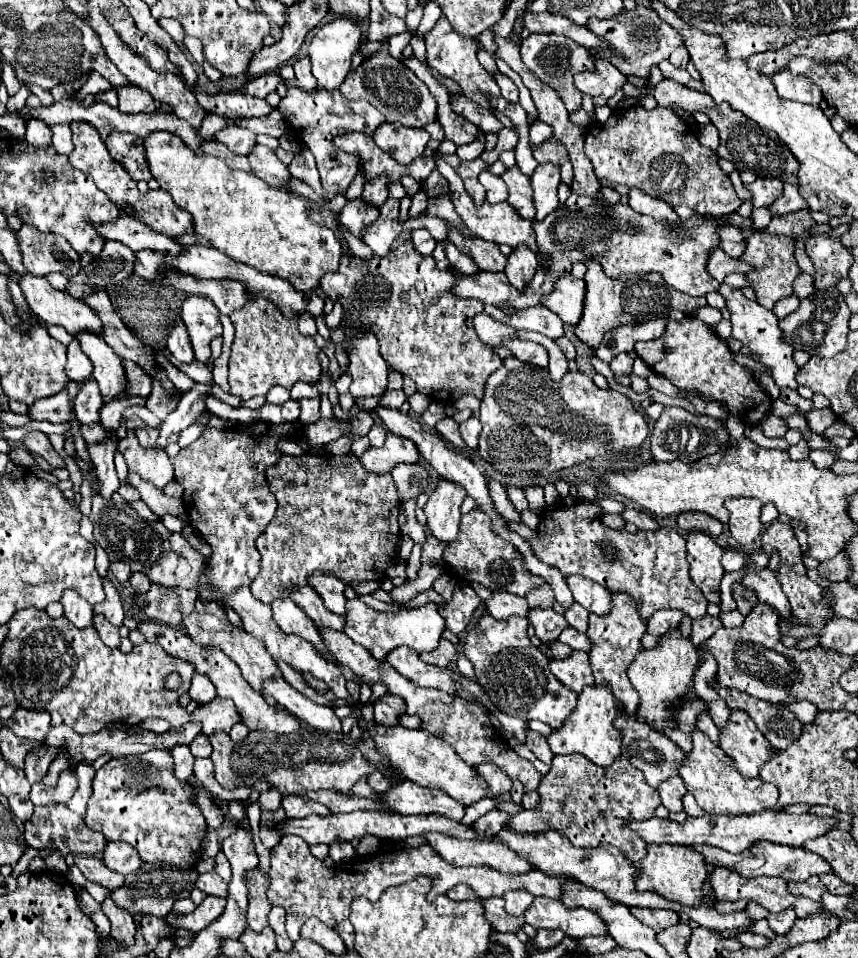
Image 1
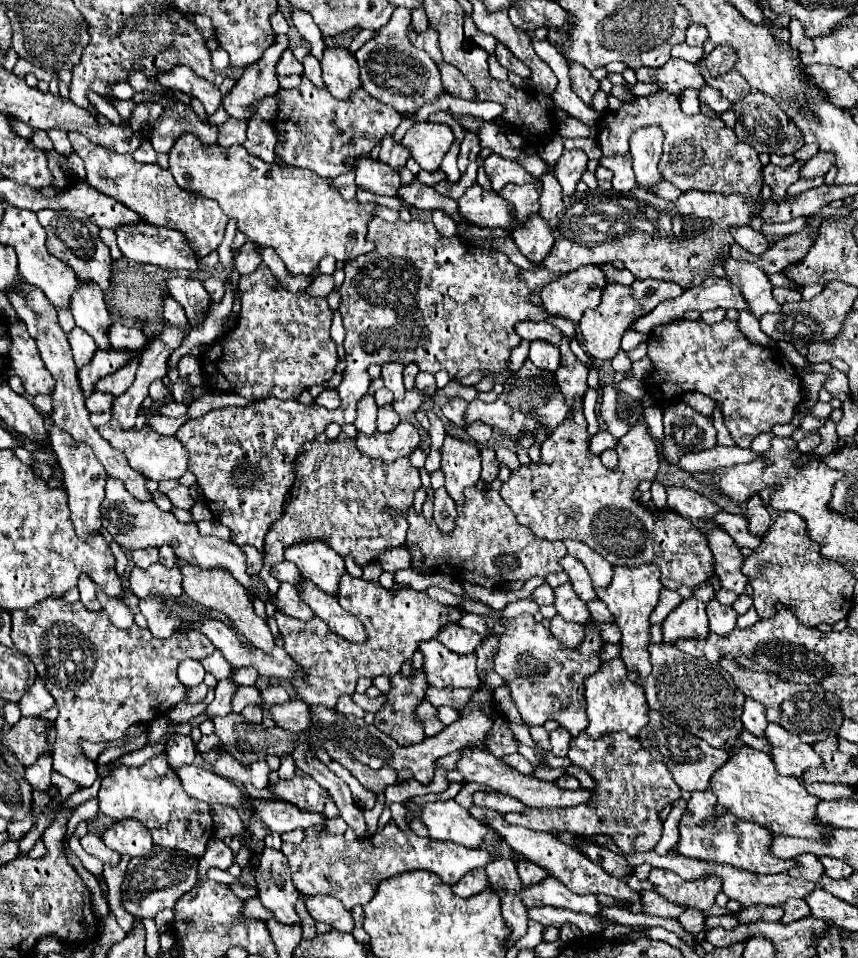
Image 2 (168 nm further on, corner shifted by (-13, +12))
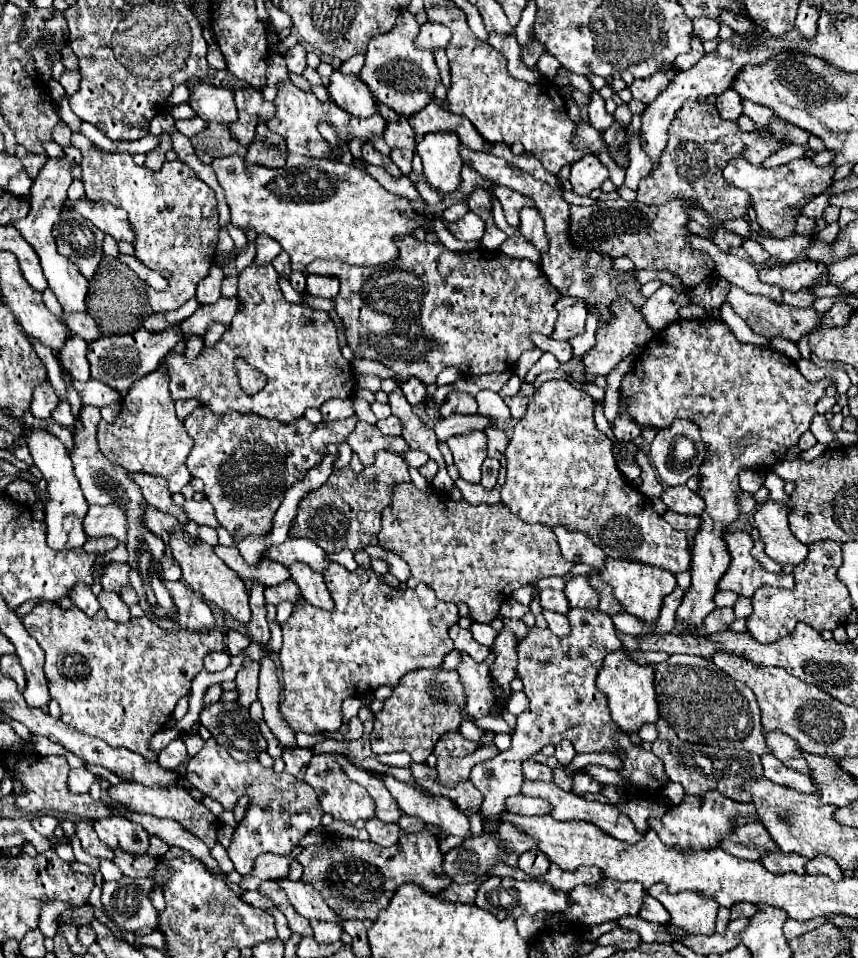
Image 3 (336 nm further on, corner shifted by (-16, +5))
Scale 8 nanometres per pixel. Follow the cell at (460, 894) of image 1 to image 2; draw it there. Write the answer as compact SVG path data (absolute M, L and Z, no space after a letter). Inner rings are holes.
M484 867L476 868L467 873L463 878L452 886L455 894L462 898L468 898L480 892L489 886L488 878Z

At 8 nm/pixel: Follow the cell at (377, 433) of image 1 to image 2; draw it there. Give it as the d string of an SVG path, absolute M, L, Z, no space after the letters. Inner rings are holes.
M387 404L383 408L379 408L379 418L377 418L377 430L379 432L391 432L397 428L399 424L399 414L393 412L393 408Z

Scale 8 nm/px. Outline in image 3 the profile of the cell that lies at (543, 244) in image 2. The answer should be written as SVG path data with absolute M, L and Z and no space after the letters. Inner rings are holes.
M524 207L520 211L520 231L534 243L538 251L548 251L548 235L544 231L544 221L534 207Z

